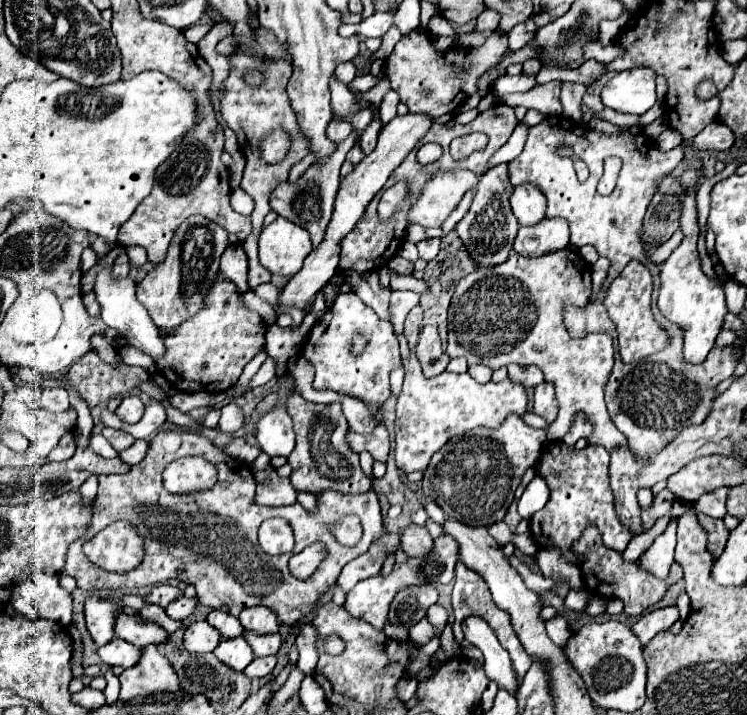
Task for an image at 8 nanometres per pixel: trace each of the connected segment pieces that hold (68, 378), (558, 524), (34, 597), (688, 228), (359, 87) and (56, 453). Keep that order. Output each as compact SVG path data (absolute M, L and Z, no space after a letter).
M89 351L69 369L69 373L63 379L45 379L43 387L75 387L79 391L79 395L87 401L87 405L93 407L115 395L125 395L125 393L133 391L141 381L151 381L151 377L145 369L127 367L123 363L119 363L119 367L109 367L97 357L95 351Z
M563 443L545 445L541 459L537 463L537 473L547 481L551 489L551 497L547 505L533 515L531 519L531 535L539 545L555 545L561 549L563 557L577 565L577 557L569 551L569 545L581 537L585 525L595 523L603 535L603 543L609 549L623 553L627 543L635 537L631 529L627 529L615 511L615 499L609 485L609 453L603 447L587 445L577 451L575 447L567 447Z
M35 573L13 587L11 605L31 619L51 619L71 625L71 595L59 585L57 575Z
M685 169L679 177L679 185L683 189L683 211L681 211L681 231L683 241L681 245L669 255L669 259L661 265L661 289L659 289L659 311L665 319L679 325L683 331L683 355L689 363L703 363L709 355L709 351L715 345L717 335L721 333L727 307L725 307L725 293L723 293L723 277L711 279L701 271L701 261L697 253L697 237L699 237L699 225L697 225L697 199L695 189L697 181L701 177L699 169Z
M367 74L363 76L356 77L349 85L348 88L350 90L354 89L357 92L366 92L373 88L379 79L374 77L372 74Z
M69 431L61 443L57 445L57 449L53 449L49 455L47 455L47 461L65 461L69 457L73 457L75 453L75 439L73 439L73 433Z

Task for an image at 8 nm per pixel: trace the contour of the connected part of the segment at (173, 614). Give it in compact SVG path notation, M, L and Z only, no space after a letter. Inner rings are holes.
M179 597L179 599L175 599L173 603L169 603L169 605L165 607L165 613L167 613L171 619L185 619L185 617L189 617L189 615L195 611L197 605L199 605L197 599Z

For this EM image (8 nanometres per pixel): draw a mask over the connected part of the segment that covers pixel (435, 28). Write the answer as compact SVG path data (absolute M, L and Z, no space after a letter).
M439 15L431 17L427 29L429 29L433 35L437 35L437 37L439 37L439 35L453 35L453 33L455 33L453 27L449 25L449 21L447 21L445 17L439 17Z

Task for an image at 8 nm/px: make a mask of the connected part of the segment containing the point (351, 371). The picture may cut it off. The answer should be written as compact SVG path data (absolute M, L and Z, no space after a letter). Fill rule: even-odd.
M341 293L329 311L329 317L331 323L325 327L325 331L321 335L315 335L313 331L313 335L303 347L307 359L315 367L313 385L317 389L335 389L339 393L351 393L355 397L381 405L391 393L389 373L401 365L399 343L393 333L393 325L379 319L377 313L353 293ZM353 333L365 333L369 337L369 345L361 357L353 357L349 353L349 341L353 339Z

